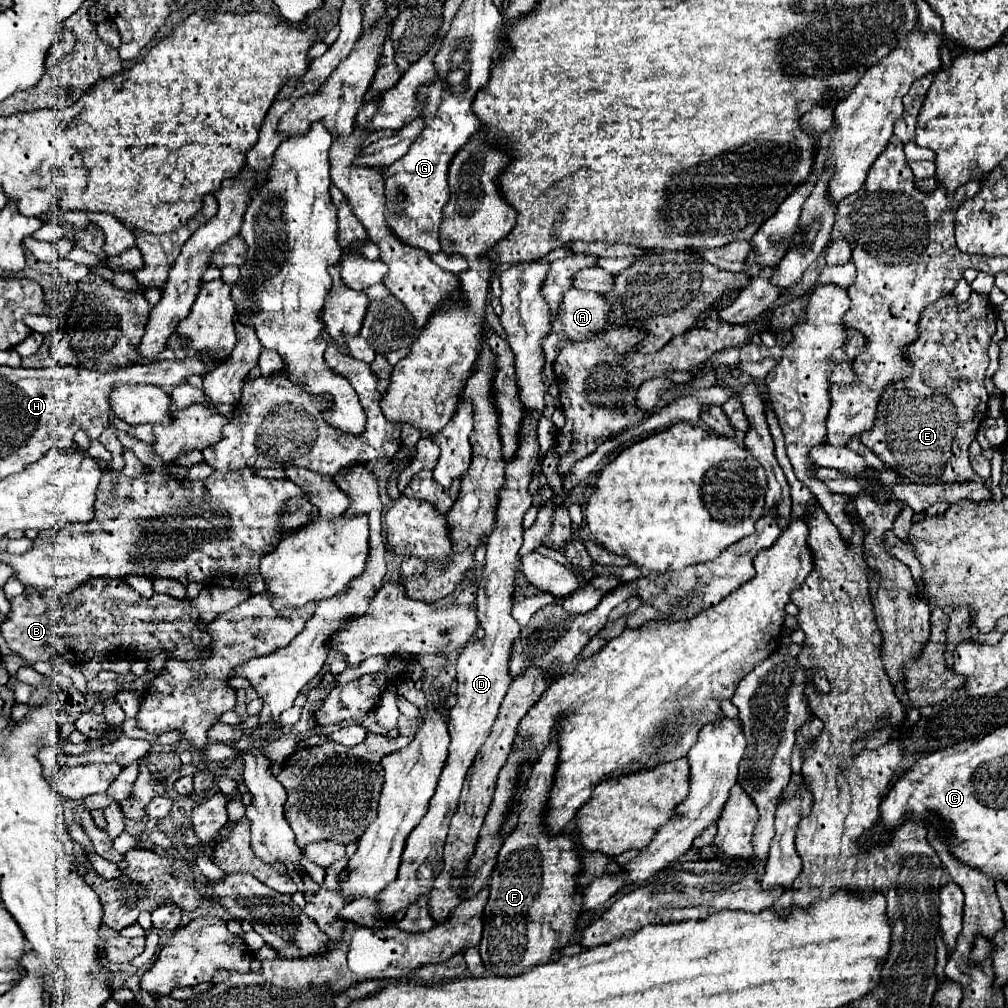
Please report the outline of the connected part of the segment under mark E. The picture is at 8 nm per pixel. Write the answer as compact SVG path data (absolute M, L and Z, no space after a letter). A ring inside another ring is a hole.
M971 293L965 303L957 303L953 295L945 295L933 301L921 315L919 337L915 343L905 347L905 359L913 363L913 371L905 379L895 379L881 393L881 403L877 405L875 425L871 431L861 433L861 443L871 449L885 467L897 471L911 483L983 483L983 479L971 469L969 445L977 437L979 425L987 417L987 389L983 385L985 371L989 367L987 347L997 331L997 315L985 295Z

